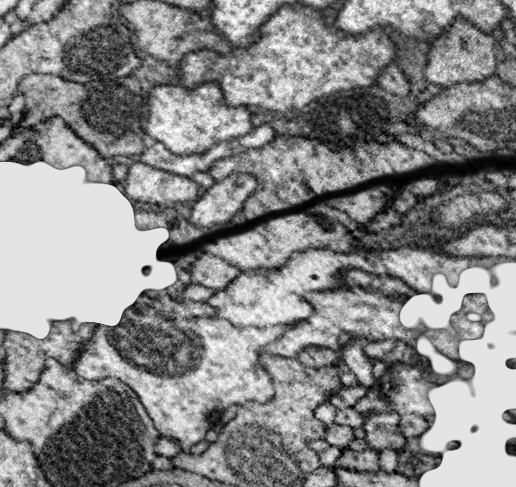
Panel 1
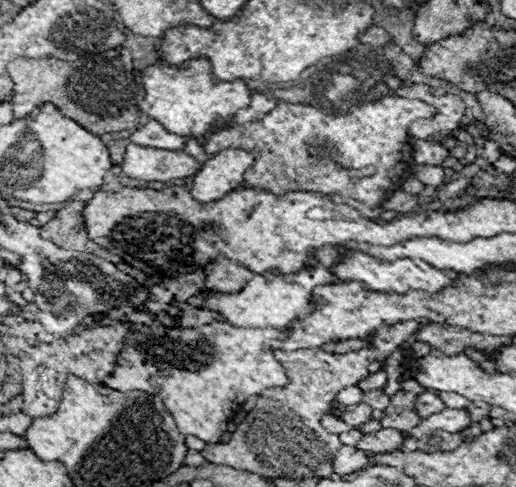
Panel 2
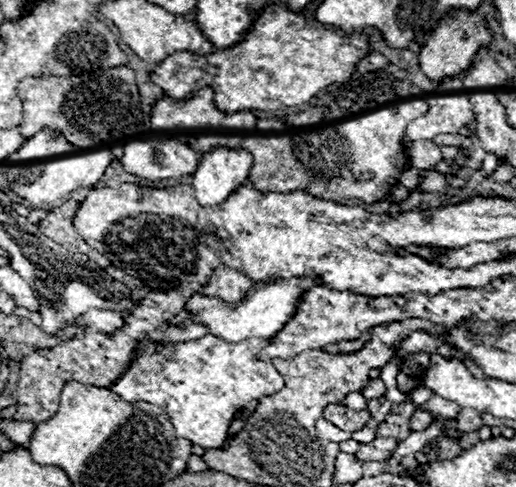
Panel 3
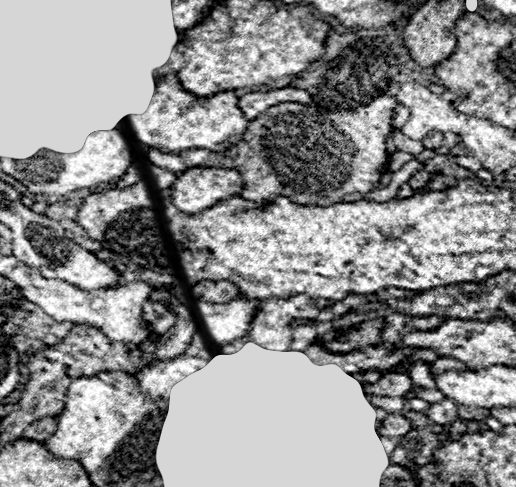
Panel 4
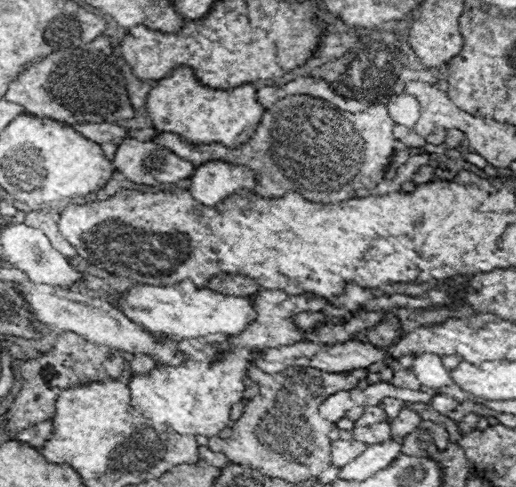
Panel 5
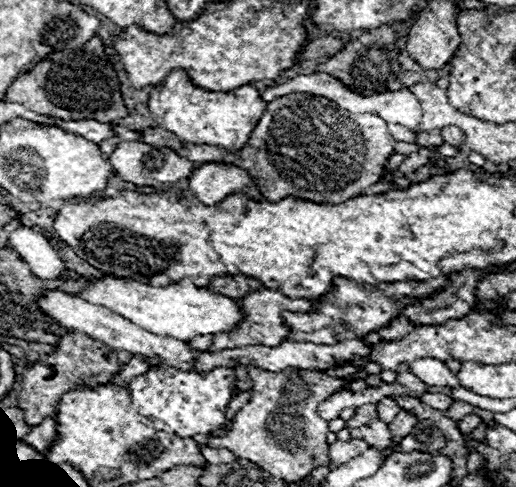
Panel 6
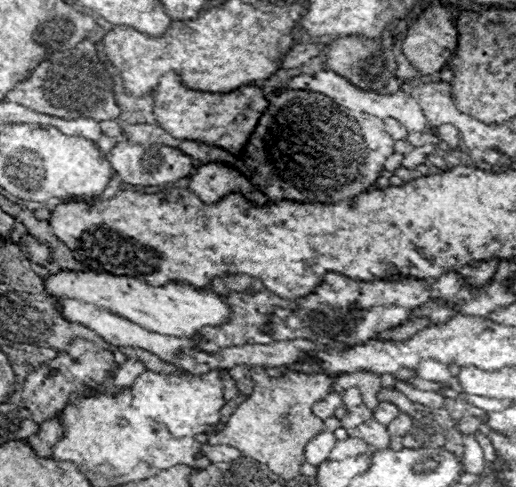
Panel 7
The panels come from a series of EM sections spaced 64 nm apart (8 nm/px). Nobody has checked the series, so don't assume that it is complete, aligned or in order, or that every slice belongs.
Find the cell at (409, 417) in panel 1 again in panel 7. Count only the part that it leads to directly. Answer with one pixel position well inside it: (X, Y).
(396, 429)

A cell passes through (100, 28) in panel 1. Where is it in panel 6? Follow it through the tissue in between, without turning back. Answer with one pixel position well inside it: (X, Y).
(32, 19)

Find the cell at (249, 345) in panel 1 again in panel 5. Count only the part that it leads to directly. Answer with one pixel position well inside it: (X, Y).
(195, 399)

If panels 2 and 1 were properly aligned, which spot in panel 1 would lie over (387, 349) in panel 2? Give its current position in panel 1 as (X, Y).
(368, 365)

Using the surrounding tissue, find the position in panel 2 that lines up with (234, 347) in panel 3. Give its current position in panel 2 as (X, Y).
(233, 338)

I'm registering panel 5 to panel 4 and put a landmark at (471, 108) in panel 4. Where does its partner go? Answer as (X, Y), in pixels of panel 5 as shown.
(477, 105)

